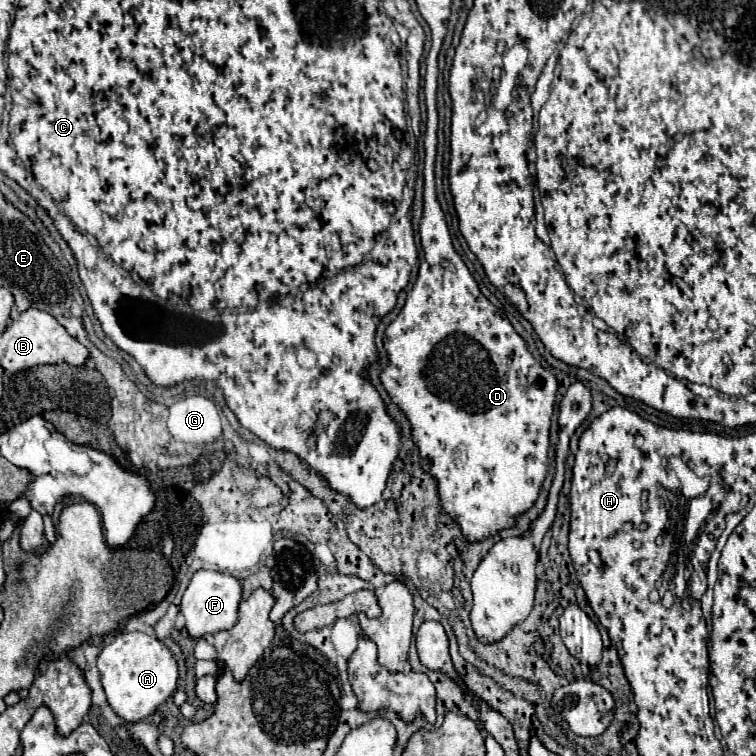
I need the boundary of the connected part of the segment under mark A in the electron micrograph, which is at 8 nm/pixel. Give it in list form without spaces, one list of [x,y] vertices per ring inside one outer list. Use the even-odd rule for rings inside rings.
[[[122,632],[98,654],[98,672],[110,708],[124,722],[140,722],[152,716],[176,690],[178,664],[156,636],[146,632]]]

